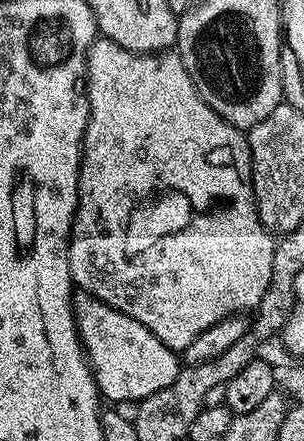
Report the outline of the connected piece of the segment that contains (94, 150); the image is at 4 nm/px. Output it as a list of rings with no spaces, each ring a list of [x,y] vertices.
[[[99,36],[91,43],[90,50],[86,53],[86,99],[90,104],[90,118],[86,123],[86,131],[82,135],[82,166],[78,171],[78,206],[74,212],[74,222],[70,225],[70,246],[68,247],[71,282],[81,292],[91,293],[93,297],[100,299],[108,307],[112,307],[116,311],[120,311],[124,315],[136,319],[136,323],[148,327],[148,331],[152,331],[152,335],[156,339],[160,339],[160,343],[164,343],[167,347],[175,351],[185,351],[188,343],[192,343],[192,339],[196,339],[196,335],[200,335],[200,331],[208,331],[208,327],[220,323],[225,317],[246,315],[249,314],[249,309],[251,311],[257,310],[264,299],[264,291],[268,291],[268,283],[272,279],[272,255],[274,254],[275,238],[262,225],[258,218],[257,205],[254,202],[253,175],[251,173],[250,149],[247,134],[234,125],[229,125],[221,115],[216,111],[212,111],[212,107],[208,107],[208,103],[204,103],[204,99],[196,91],[196,87],[192,83],[192,79],[188,75],[188,71],[184,67],[184,63],[180,59],[177,51],[133,53],[124,47],[120,47],[116,43],[112,43],[107,37]]]

